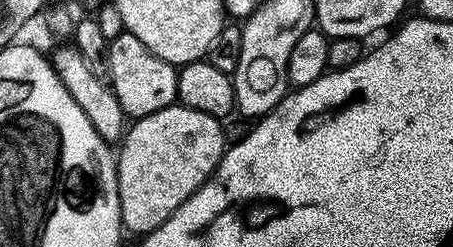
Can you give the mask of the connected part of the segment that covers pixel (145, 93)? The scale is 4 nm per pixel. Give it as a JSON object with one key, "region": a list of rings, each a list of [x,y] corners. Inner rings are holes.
{"region":[[[129,34],[109,41],[108,48],[110,48],[108,83],[114,89],[127,118],[137,122],[152,114],[160,114],[160,110],[168,110],[179,103],[179,69],[175,65],[164,62],[164,58],[152,54],[148,46],[140,42],[140,38]]]}

